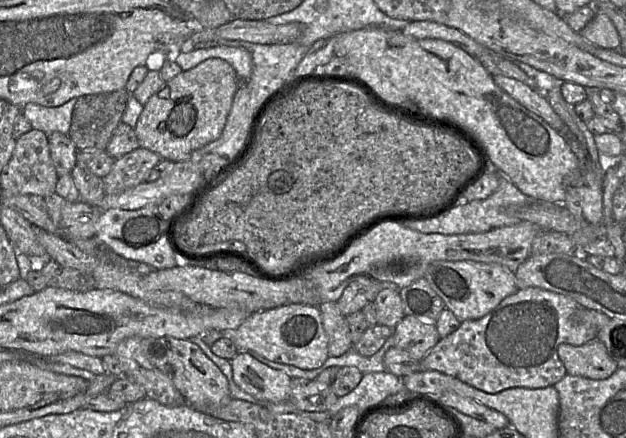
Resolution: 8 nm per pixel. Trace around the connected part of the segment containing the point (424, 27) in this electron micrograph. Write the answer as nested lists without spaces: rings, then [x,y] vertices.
[[[410,21],[401,32],[415,39],[440,39],[466,51],[473,58],[482,53],[482,45],[461,31],[432,21]]]

